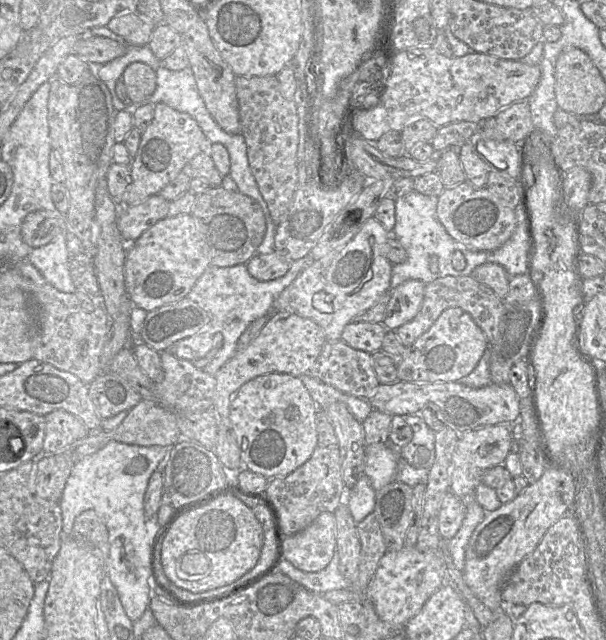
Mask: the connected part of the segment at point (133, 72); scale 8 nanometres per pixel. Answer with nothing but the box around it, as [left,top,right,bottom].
[123,62,157,105]

